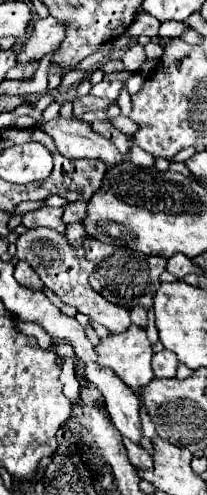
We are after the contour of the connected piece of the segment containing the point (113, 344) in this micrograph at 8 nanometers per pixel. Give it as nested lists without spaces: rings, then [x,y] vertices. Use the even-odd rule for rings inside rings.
[[[130,324],[124,334],[108,334],[98,346],[94,346],[94,350],[98,354],[98,364],[112,368],[116,376],[136,394],[154,378],[150,366],[152,346],[146,330],[136,324]]]

